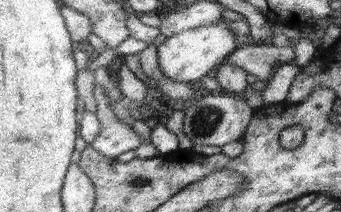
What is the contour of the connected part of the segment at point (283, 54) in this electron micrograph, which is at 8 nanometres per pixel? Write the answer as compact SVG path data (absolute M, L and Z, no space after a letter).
M257 43L257 46L244 46L244 48L238 48L238 50L232 50L218 66L216 67L216 70L218 70L218 67L222 65L222 63L230 64L237 66L238 68L241 68L242 70L246 71L248 74L253 74L257 80L257 86L256 86L256 92L252 94L250 97L248 97L245 102L246 104L251 108L255 109L256 107L261 107L261 92L262 92L262 85L265 84L269 78L271 77L272 73L272 64L274 64L275 61L280 62L281 65L284 65L286 63L293 63L294 62L294 52L293 52L294 45L293 43L289 44L288 46L280 46L275 47L267 43L267 46L260 46L260 43Z

